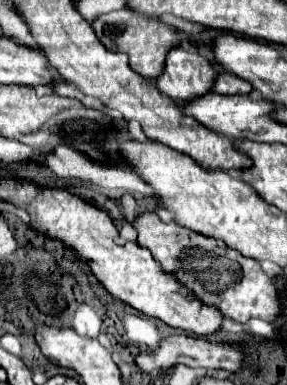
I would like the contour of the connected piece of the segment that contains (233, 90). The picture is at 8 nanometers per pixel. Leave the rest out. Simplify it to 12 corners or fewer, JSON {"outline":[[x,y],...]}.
{"outline":[[229,72],[219,74],[217,94],[249,94],[253,86]]}

